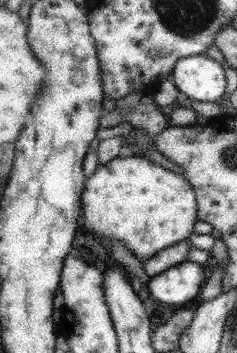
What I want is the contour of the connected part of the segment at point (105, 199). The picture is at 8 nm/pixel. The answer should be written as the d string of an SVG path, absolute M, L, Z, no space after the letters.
M127 155L99 165L96 171L84 180L84 191L81 202L83 203L84 229L94 237L104 241L116 239L126 245L139 261L148 259L160 250L184 241L192 233L192 225L196 223L196 203L190 182L159 165L151 163L148 159L138 155Z

